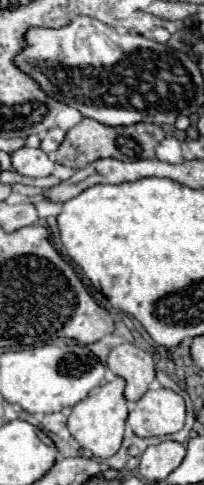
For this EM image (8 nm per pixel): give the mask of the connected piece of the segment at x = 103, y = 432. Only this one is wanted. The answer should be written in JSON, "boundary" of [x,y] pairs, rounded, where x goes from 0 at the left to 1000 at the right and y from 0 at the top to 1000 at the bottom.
{"boundary":[[[525,763],[510,788],[451,800],[412,825],[392,825],[363,837],[324,837],[294,849],[245,849],[245,854],[304,854],[304,862],[324,862],[324,878],[304,878],[284,891],[235,891],[225,882],[206,882],[206,866],[225,854],[196,849],[181,852],[181,858],[167,854],[167,860],[181,860],[186,866],[176,880],[240,899],[275,918],[299,938],[289,948],[338,942],[451,944],[490,957],[490,948],[529,948],[539,940],[559,940],[598,915],[608,874],[627,858],[618,821],[608,821],[608,784]]]}

